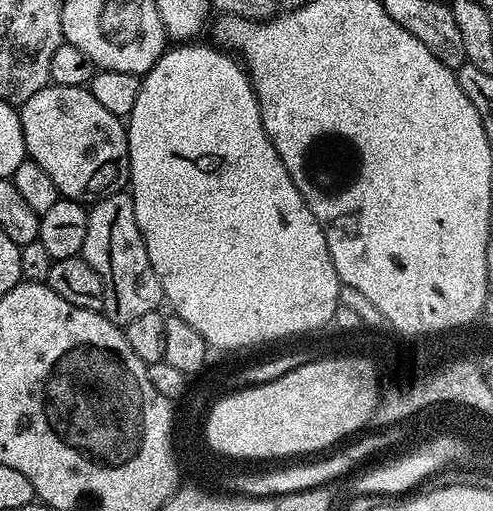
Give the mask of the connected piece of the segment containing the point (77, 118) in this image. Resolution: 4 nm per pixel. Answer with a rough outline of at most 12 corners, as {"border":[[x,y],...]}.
{"border":[[82,86],[20,107],[27,157],[64,200],[129,181],[128,131]]}

